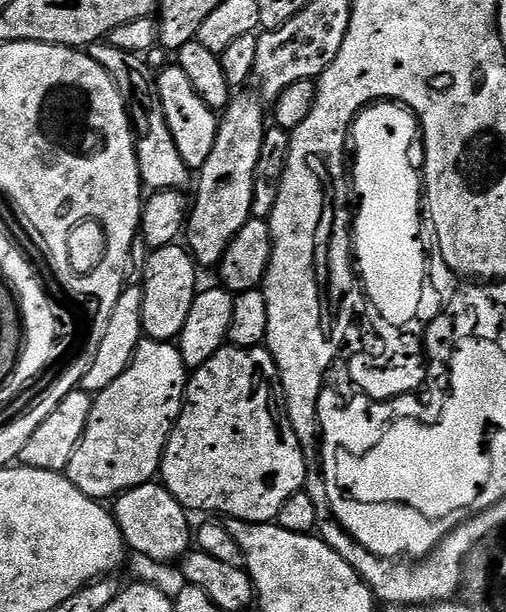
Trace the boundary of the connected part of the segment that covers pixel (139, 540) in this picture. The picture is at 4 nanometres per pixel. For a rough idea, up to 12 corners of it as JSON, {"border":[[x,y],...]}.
{"border":[[158,485],[122,490],[120,541],[153,562],[190,549],[183,507]]}

